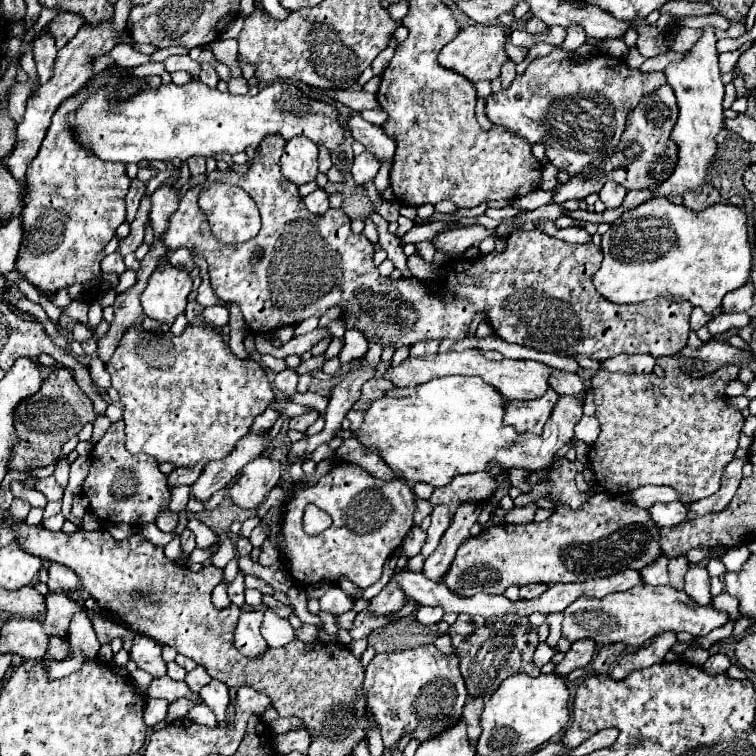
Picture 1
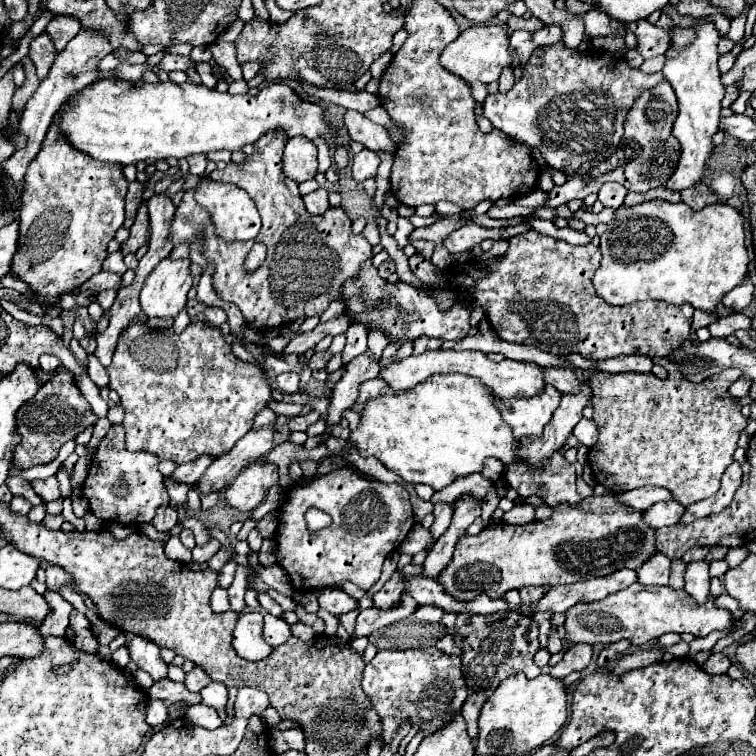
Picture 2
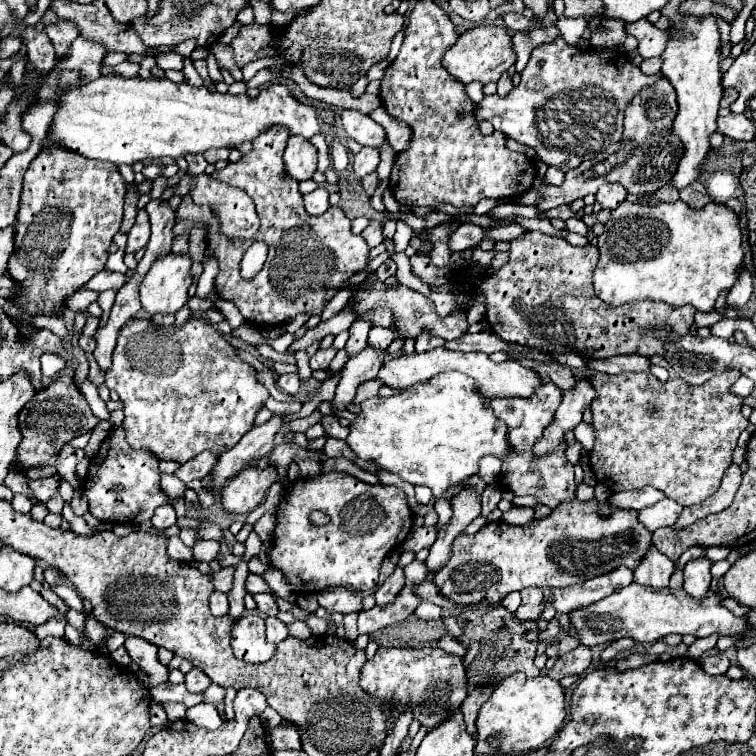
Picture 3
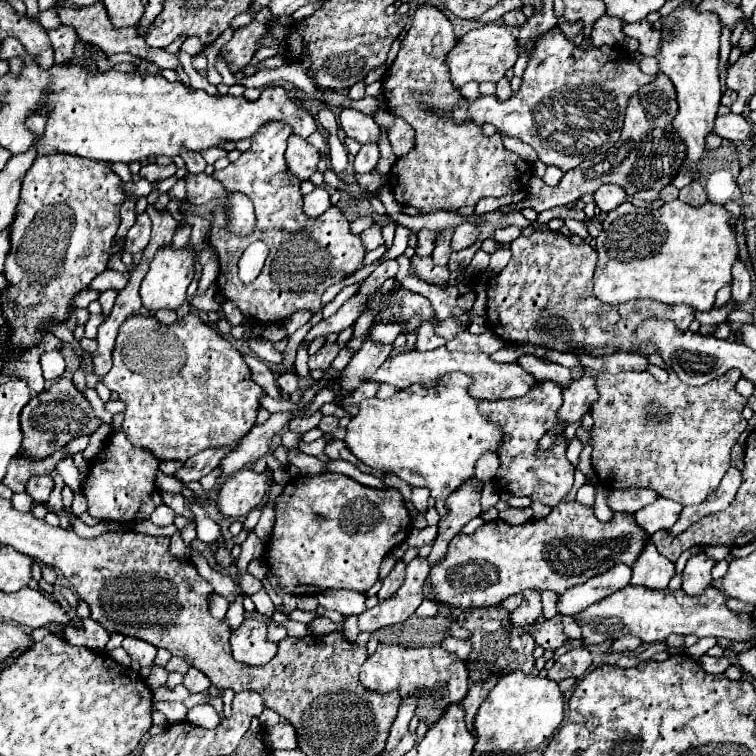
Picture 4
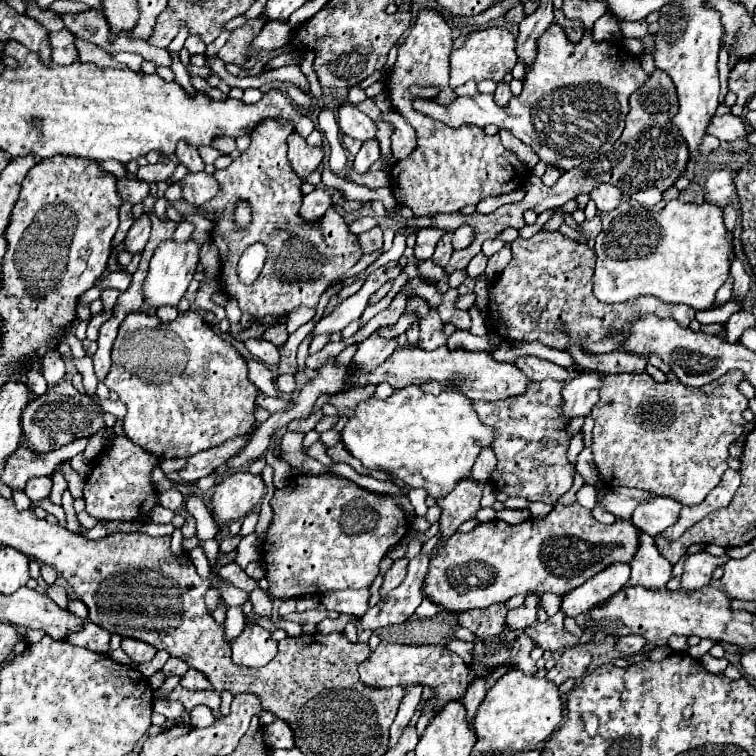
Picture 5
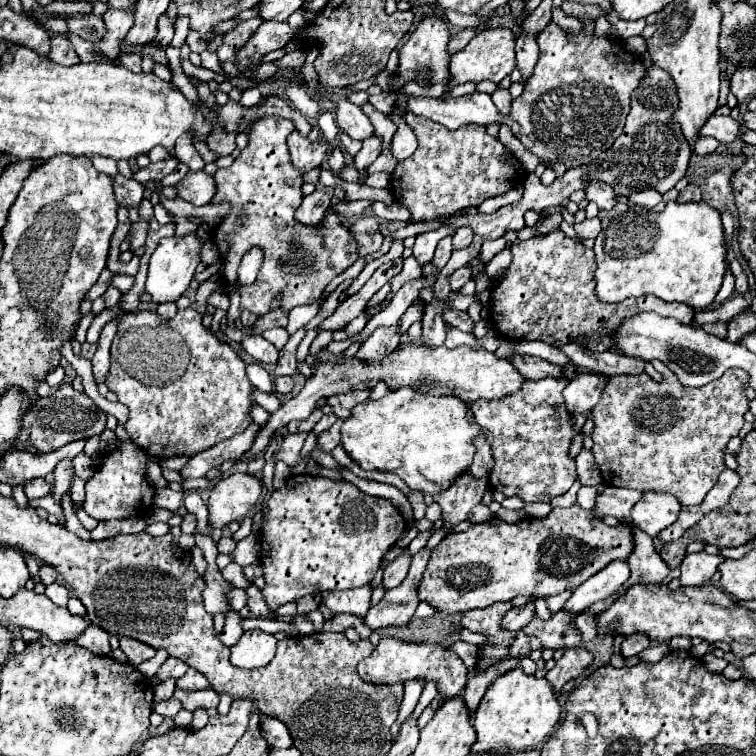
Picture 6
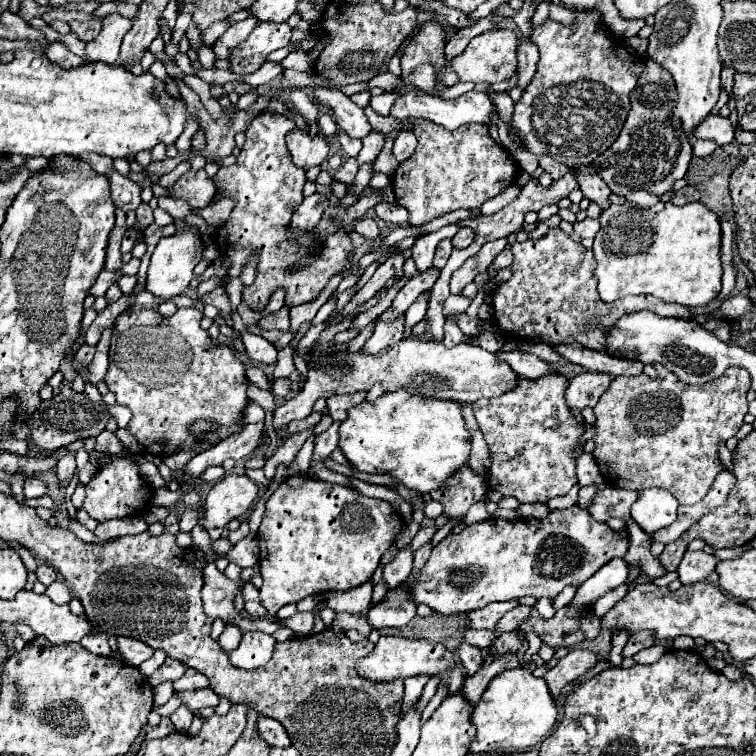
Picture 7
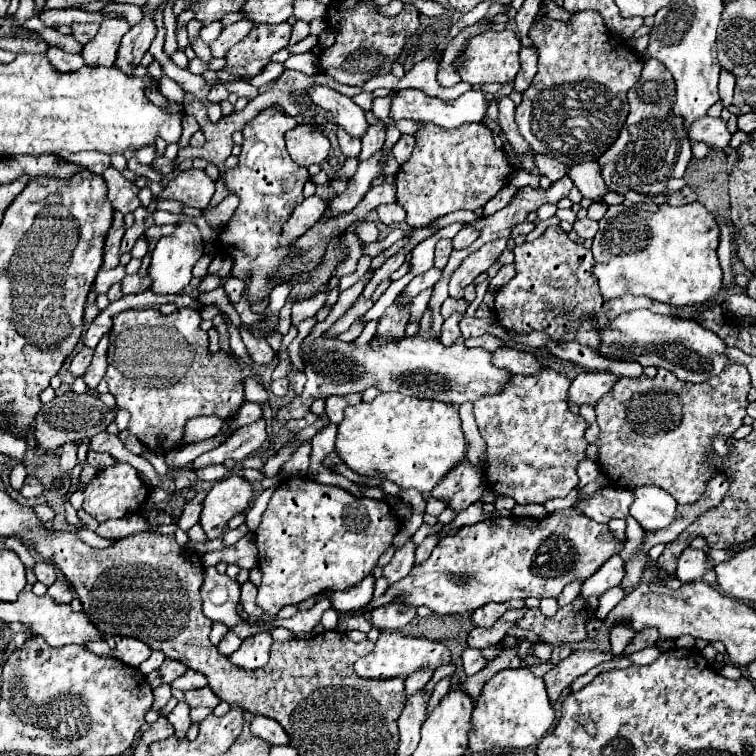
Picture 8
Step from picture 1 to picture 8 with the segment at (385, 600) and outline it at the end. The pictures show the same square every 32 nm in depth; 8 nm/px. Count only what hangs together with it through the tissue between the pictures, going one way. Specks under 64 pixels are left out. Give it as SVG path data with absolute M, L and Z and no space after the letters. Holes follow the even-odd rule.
M408 540L402 548L396 550L396 554L392 556L392 560L384 566L384 576L388 578L388 582L396 582L402 580L404 576L408 576L408 572L414 566L414 542Z

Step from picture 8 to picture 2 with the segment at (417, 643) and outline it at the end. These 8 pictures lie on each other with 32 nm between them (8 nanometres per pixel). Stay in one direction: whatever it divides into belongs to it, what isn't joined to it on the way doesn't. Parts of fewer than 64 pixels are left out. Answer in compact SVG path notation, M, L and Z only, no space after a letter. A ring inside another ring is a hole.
M434 646L416 650L378 650L362 672L362 690L382 718L384 742L394 738L406 716L410 716L412 724L418 724L426 736L440 730L460 712L468 696L460 656L448 656Z

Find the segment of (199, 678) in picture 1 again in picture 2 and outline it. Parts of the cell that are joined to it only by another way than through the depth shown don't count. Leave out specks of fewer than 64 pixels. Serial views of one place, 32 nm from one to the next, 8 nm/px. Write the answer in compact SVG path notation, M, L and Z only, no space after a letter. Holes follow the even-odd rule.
M194 668L192 672L186 674L184 684L186 684L186 688L188 688L190 692L200 692L204 686L210 684L210 678L206 676L206 672L204 672L202 668Z

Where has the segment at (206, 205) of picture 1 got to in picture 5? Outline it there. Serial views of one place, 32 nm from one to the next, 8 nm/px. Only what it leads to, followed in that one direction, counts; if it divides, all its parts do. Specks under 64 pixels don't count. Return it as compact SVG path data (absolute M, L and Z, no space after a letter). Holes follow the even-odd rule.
M188 172L182 178L180 186L182 186L182 198L186 200L186 190L188 190L188 202L194 206L202 206L218 194L218 184L214 176L206 172ZM240 202L240 206L236 206L236 226L238 228L246 228L248 226L248 218L250 218L250 208L244 206L244 202Z

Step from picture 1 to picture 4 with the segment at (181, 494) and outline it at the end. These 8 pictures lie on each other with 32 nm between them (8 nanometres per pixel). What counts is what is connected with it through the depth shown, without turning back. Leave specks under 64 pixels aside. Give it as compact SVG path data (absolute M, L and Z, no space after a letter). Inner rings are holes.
M156 470L156 474L160 476L160 478L156 478L156 482L158 482L158 488L160 488L162 492L180 492L180 490L184 488L184 484L182 484L178 478L166 476L166 474L160 472L160 470Z

